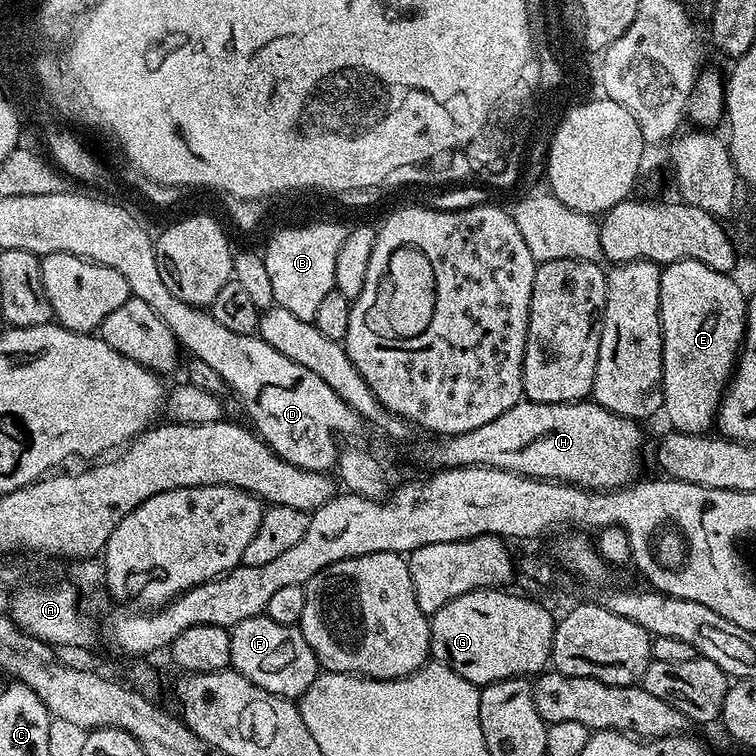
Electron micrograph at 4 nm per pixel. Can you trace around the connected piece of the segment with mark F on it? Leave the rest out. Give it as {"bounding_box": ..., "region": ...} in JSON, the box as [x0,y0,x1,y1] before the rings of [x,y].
{"bounding_box":[228,614,321,701],"region":[[[267,614],[238,622],[231,628],[228,637],[231,671],[250,678],[250,682],[262,686],[262,690],[270,690],[270,694],[295,701],[321,671],[314,650],[310,650],[299,627],[274,622]]]}

